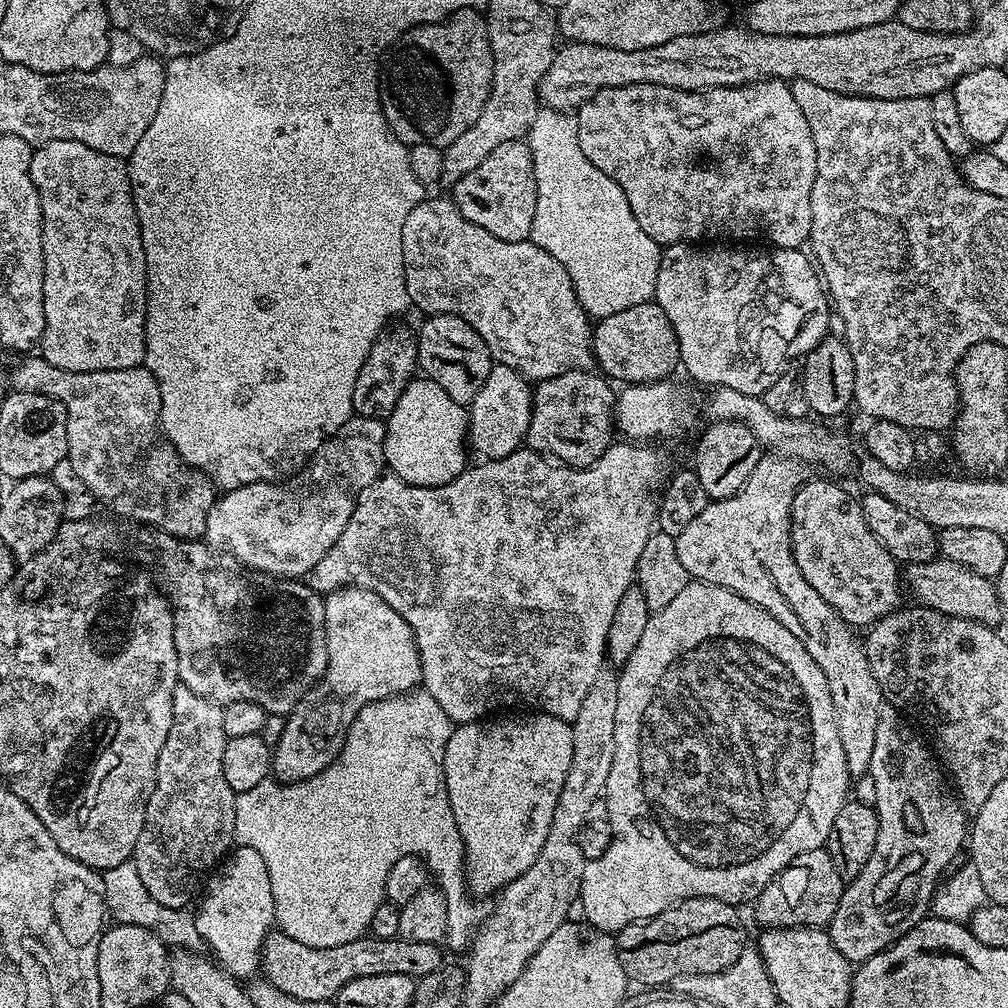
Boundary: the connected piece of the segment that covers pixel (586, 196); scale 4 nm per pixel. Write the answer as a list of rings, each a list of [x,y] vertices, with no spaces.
[[[541,107],[530,126],[526,143],[534,162],[536,179],[536,205],[530,239],[566,269],[584,311],[589,317],[601,320],[610,314],[618,314],[618,310],[630,310],[630,306],[649,303],[656,295],[661,245],[656,244],[642,226],[638,226],[638,218],[634,218],[634,210],[630,210],[622,186],[618,186],[614,178],[606,178],[606,174],[602,174],[602,170],[582,154],[575,115],[571,111],[557,112],[555,108]]]

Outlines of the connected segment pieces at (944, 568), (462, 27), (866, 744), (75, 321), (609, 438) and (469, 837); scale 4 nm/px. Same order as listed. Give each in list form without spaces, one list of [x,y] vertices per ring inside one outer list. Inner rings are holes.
[[[937,558],[930,562],[918,562],[909,564],[903,569],[902,584],[905,589],[912,591],[912,596],[917,605],[933,608],[942,614],[950,614],[954,618],[966,618],[975,624],[985,624],[987,628],[996,628],[1003,622],[1006,616],[1005,608],[1000,604],[996,593],[995,583],[989,577],[978,574],[958,562],[950,562],[943,558]]]
[[[463,8],[436,24],[406,30],[384,53],[379,69],[380,105],[392,133],[409,146],[429,144],[443,150],[478,122],[478,114],[492,93],[494,62],[485,17],[475,8]]]
[[[784,454],[761,455],[758,466],[754,466],[754,474],[746,478],[746,486],[738,490],[730,498],[722,498],[708,503],[706,510],[675,536],[678,546],[678,559],[686,566],[689,577],[701,584],[717,584],[729,588],[734,594],[762,606],[802,646],[806,646],[806,654],[818,662],[822,674],[826,674],[826,682],[830,686],[830,694],[836,711],[838,722],[838,738],[842,738],[842,754],[846,756],[848,775],[852,778],[869,775],[868,767],[874,758],[874,733],[878,730],[878,714],[882,697],[878,678],[874,678],[874,670],[870,670],[870,662],[866,658],[861,641],[852,637],[853,629],[841,616],[802,578],[802,570],[798,570],[798,562],[792,549],[792,503],[796,491],[804,483],[805,473],[800,473],[801,465],[795,459]]]
[[[55,140],[54,142],[39,145],[33,151],[32,161],[30,162],[30,178],[34,178],[34,190],[38,190],[38,198],[44,215],[44,225],[42,226],[44,336],[38,345],[39,355],[43,356],[46,362],[50,362],[50,366],[58,366],[58,370],[93,372],[94,370],[126,370],[127,368],[141,367],[144,362],[144,323],[146,322],[144,291],[148,285],[148,275],[146,274],[146,258],[142,250],[138,214],[132,197],[127,163],[119,156],[111,156],[110,154],[102,154],[98,150],[90,150],[90,146],[82,146],[82,142]],[[100,296],[104,299],[104,320],[100,320]]]
[[[575,368],[570,370],[566,374],[558,374],[554,378],[546,378],[545,380],[539,381],[535,385],[532,393],[532,413],[530,414],[530,424],[528,426],[528,438],[526,441],[527,447],[531,448],[534,452],[539,452],[540,455],[551,458],[553,461],[561,464],[567,464],[570,468],[587,468],[588,465],[592,464],[603,454],[607,448],[614,443],[614,421],[616,419],[616,398],[617,393],[612,392],[613,385],[609,383],[607,379],[599,371],[596,370],[585,370],[582,368]]]
[[[532,712],[530,718],[532,720],[519,720],[516,714],[500,714],[495,718],[475,720],[469,724],[457,724],[450,734],[450,742],[446,742],[444,781],[450,798],[450,810],[454,814],[454,822],[458,826],[458,834],[462,834],[464,879],[467,880],[468,891],[473,897],[488,895],[491,897],[493,894],[499,893],[510,882],[514,882],[514,878],[526,874],[526,870],[530,870],[530,866],[534,866],[534,858],[538,858],[538,853],[542,850],[542,842],[546,842],[546,834],[550,834],[554,806],[558,806],[558,794],[562,794],[562,782],[566,782],[566,774],[570,770],[570,757],[574,754],[572,725],[567,720],[559,720],[545,712]]]

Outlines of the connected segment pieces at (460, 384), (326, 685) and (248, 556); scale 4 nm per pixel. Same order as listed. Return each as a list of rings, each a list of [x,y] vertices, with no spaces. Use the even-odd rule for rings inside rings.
[[[437,312],[429,315],[428,320],[416,332],[416,362],[419,371],[429,380],[433,380],[454,402],[462,405],[469,405],[482,390],[482,382],[486,382],[486,374],[490,374],[493,366],[493,358],[486,342],[462,318],[452,316],[451,314],[442,314]]]
[[[339,588],[324,596],[326,606],[326,654],[328,655],[328,668],[320,683],[313,686],[294,706],[294,710],[286,717],[285,730],[282,738],[272,749],[271,775],[281,784],[293,784],[299,780],[308,780],[316,776],[342,750],[346,742],[346,734],[358,718],[358,714],[368,704],[385,700],[391,696],[400,696],[404,692],[413,691],[421,683],[420,659],[418,646],[414,638],[414,630],[394,610],[394,606],[378,598],[376,592],[365,588]]]
[[[353,414],[295,476],[279,482],[254,482],[250,486],[230,488],[217,495],[214,506],[210,506],[210,518],[206,518],[203,539],[213,548],[230,553],[244,567],[253,568],[255,572],[280,576],[283,580],[307,577],[314,566],[326,558],[330,546],[342,538],[342,530],[346,530],[346,522],[350,522],[362,490],[366,490],[366,486],[370,486],[370,482],[377,480],[385,471],[384,426],[383,420]]]

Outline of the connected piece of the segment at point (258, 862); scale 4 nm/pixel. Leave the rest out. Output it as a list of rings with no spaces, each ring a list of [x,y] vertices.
[[[233,847],[207,877],[194,913],[197,934],[204,944],[212,947],[215,963],[237,978],[255,977],[260,972],[260,948],[276,924],[274,894],[270,891],[270,874],[262,854],[256,848]]]

